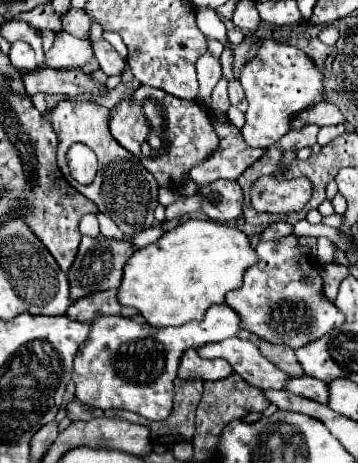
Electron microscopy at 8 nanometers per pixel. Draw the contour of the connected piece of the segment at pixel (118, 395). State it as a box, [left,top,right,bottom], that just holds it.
[73,304,241,420]

